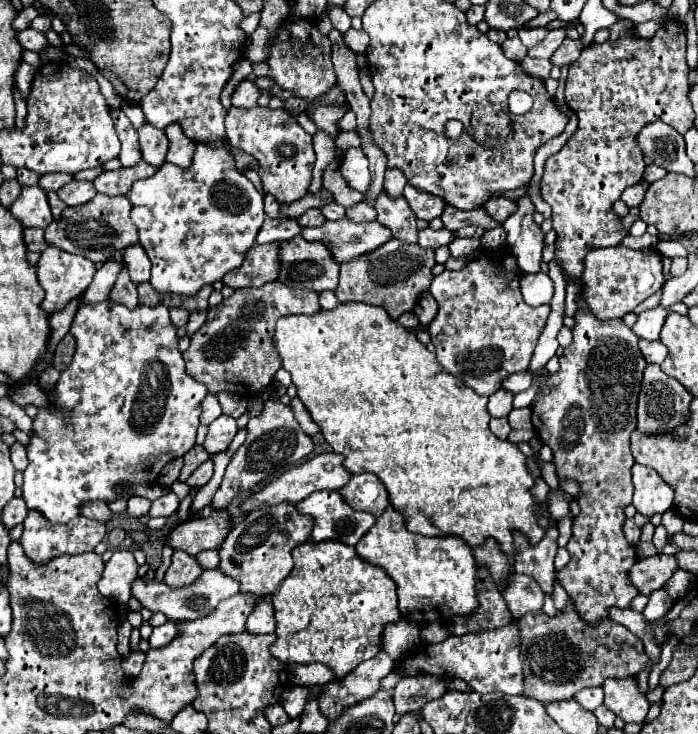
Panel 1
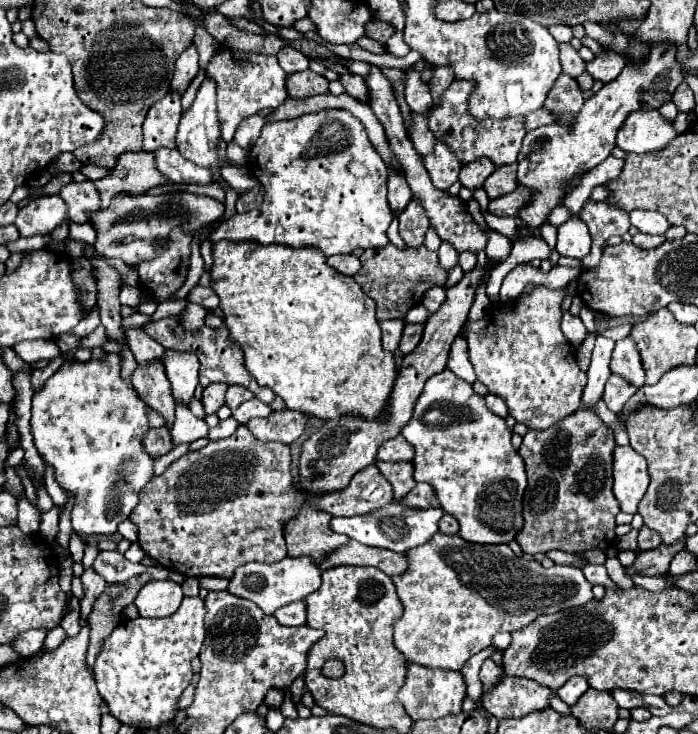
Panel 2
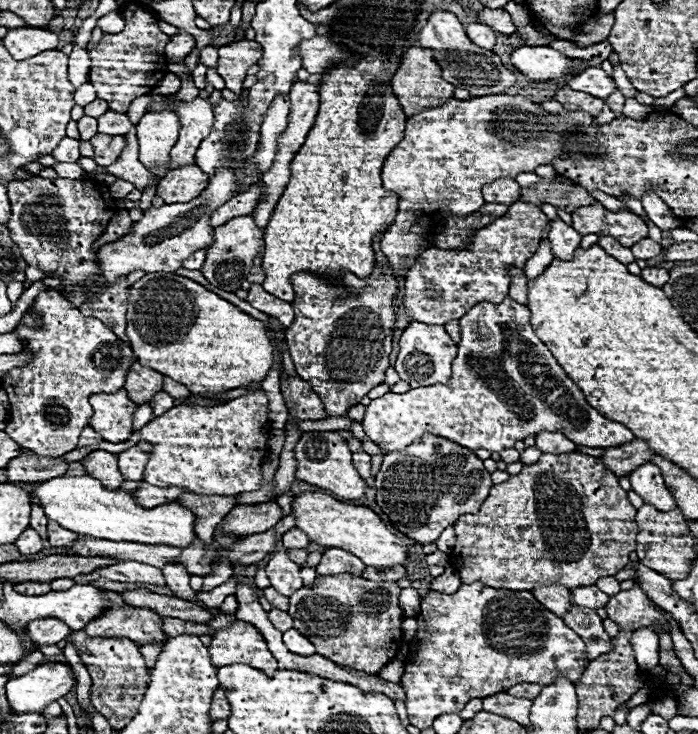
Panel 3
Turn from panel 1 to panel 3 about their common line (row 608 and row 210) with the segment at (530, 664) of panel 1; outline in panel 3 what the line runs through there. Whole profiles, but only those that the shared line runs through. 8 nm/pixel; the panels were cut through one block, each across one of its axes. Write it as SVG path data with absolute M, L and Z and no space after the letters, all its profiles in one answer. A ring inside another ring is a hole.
M542 178L538 184L522 188L520 198L522 198L522 202L530 202L538 208L542 208L544 204L552 204L556 208L566 210L568 214L572 214L574 208L594 204L594 198L590 196L588 190L584 190L578 184L566 184L566 182L572 182L572 180L562 178L560 182L554 182L554 180Z

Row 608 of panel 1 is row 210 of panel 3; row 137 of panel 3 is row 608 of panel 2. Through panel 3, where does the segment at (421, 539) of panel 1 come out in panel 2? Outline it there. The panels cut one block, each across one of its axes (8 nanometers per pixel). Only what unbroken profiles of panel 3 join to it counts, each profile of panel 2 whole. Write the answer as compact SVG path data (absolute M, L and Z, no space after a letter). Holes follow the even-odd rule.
M436 532L430 542L408 550L406 556L408 570L402 576L394 576L396 592L404 604L404 614L394 624L394 644L408 662L426 668L460 670L470 656L492 646L494 634L520 630L542 614L584 606L594 598L592 586L580 568L556 564L552 568L544 568L534 560L526 562L524 558L516 556L508 544L468 544L460 536L444 540L444 534Z

